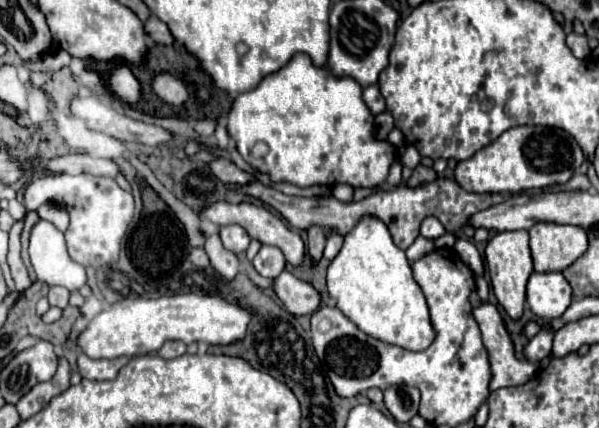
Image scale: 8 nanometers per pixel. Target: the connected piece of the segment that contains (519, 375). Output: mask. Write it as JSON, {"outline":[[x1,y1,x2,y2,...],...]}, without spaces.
{"outline":[[482,303,472,309,472,315,480,325,482,341,490,353,490,365,492,365,490,391,528,383,536,375,538,367,530,361,516,359,512,339,502,323,498,309,492,303]]}

